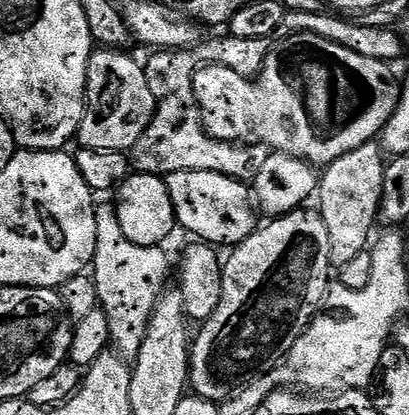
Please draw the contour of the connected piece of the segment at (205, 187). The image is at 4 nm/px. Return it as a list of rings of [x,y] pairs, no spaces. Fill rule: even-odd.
[[[176,171],[169,173],[164,180],[172,195],[175,222],[181,228],[183,225],[188,232],[195,233],[198,236],[195,238],[205,244],[233,247],[248,239],[259,228],[259,214],[252,200],[251,186],[247,182],[220,175],[216,171]]]

